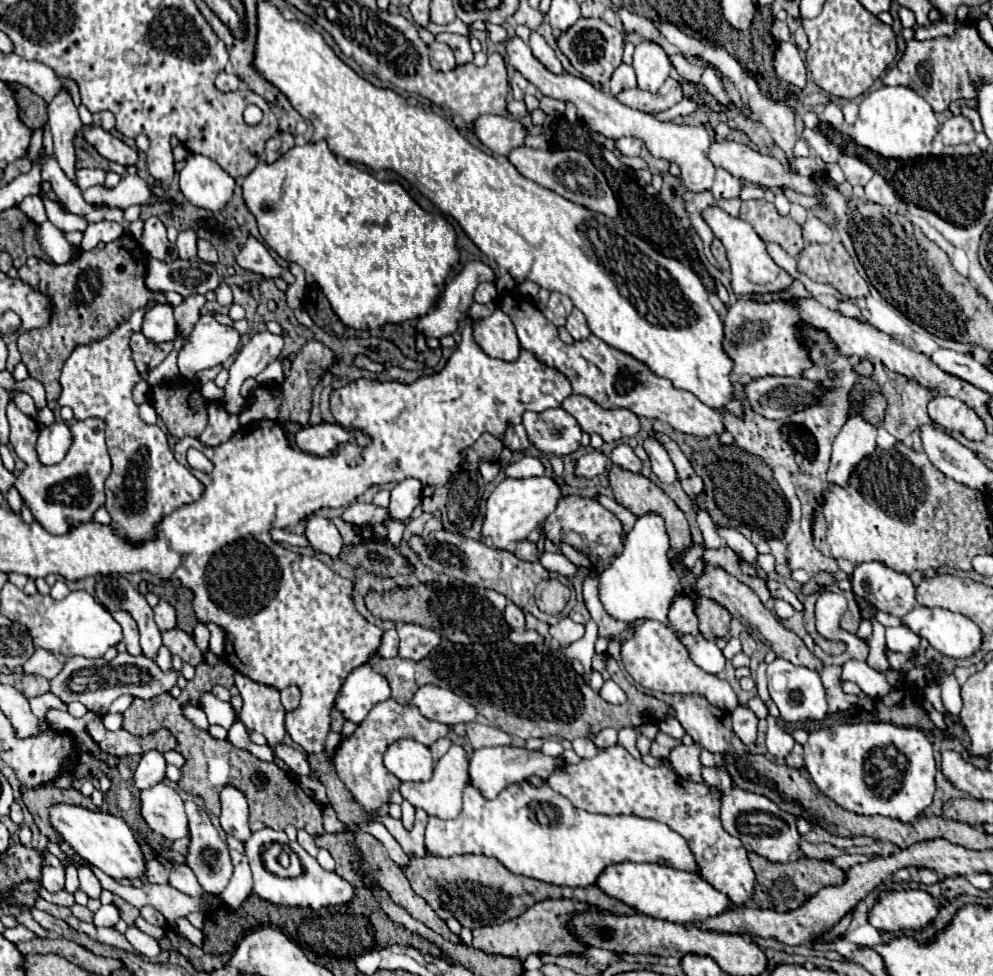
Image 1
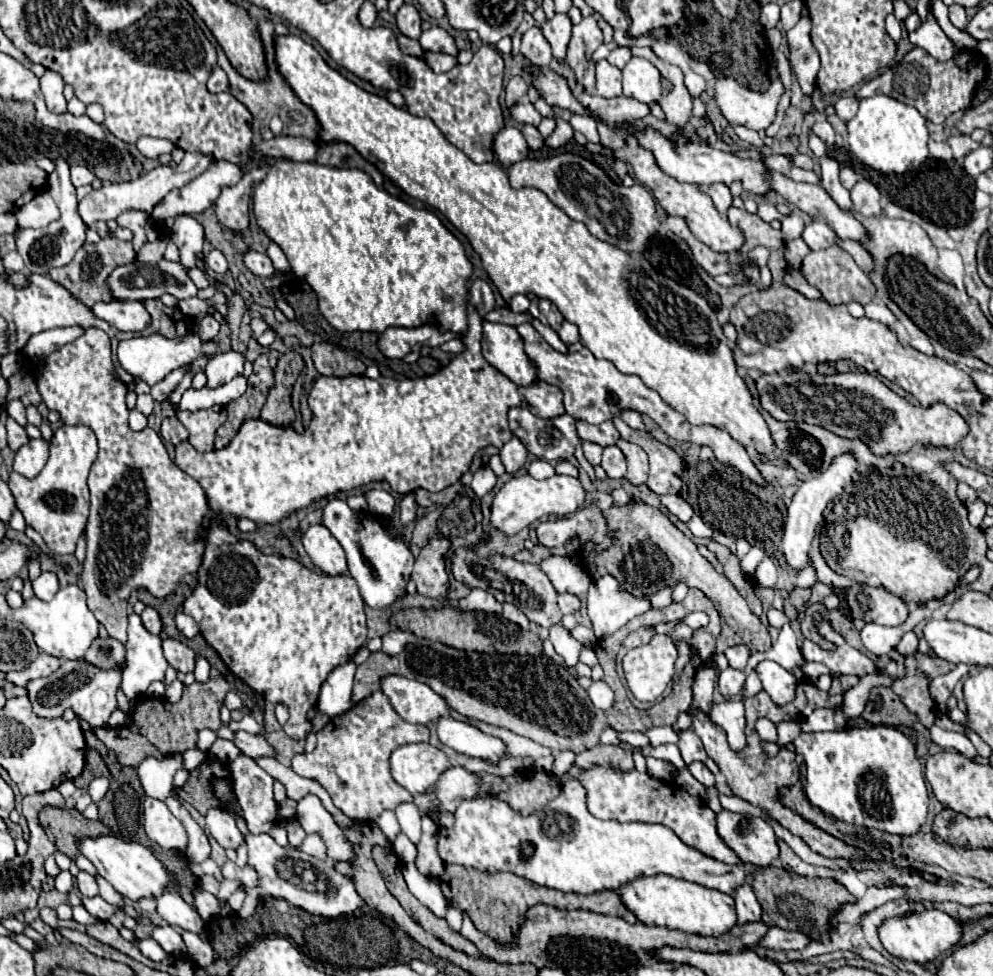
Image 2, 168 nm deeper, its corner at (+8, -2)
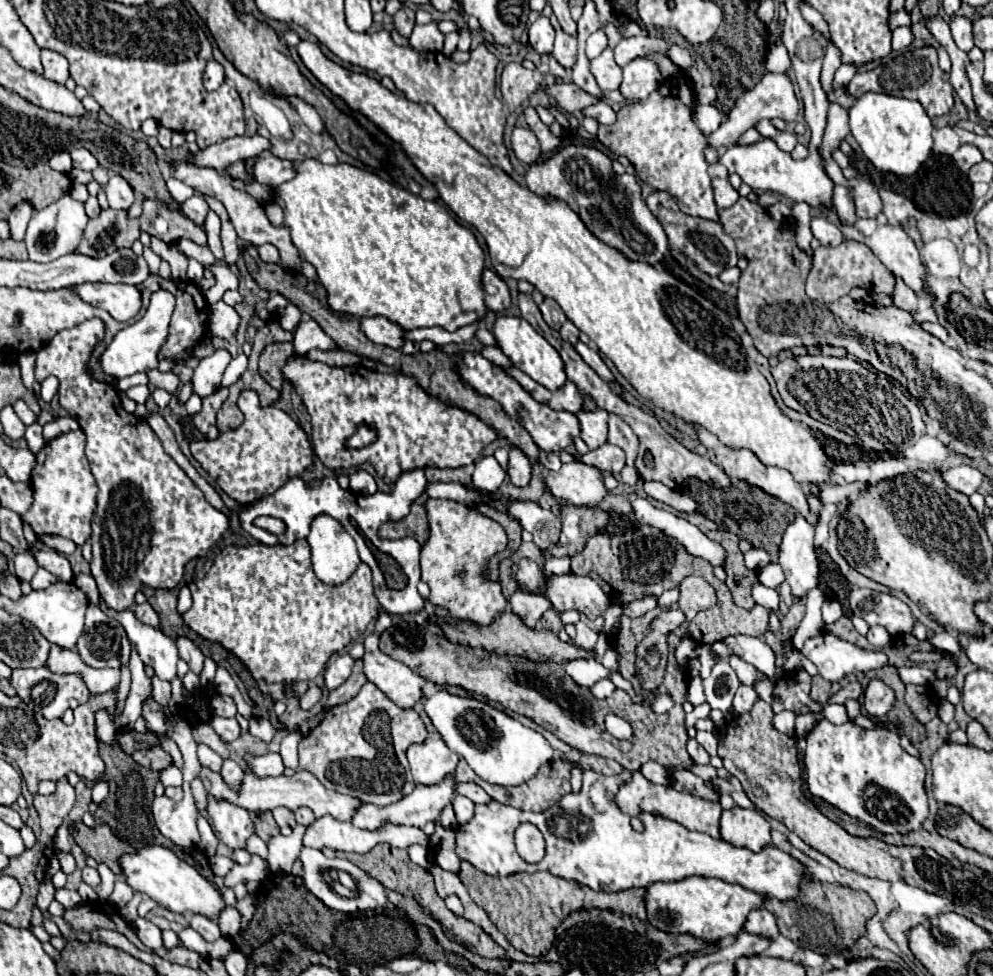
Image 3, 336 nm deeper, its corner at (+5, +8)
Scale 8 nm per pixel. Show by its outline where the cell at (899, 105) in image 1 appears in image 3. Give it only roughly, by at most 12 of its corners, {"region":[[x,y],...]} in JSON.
{"region":[[864,94],[850,132],[882,172],[910,176],[932,150],[920,102]]}

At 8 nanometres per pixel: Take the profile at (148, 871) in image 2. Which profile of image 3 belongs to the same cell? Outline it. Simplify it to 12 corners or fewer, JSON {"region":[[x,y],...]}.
{"region":[[162,846],[120,858],[126,882],[176,914],[218,922],[222,892]]}

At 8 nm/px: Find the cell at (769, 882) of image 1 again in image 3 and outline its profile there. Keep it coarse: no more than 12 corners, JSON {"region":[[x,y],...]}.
{"region":[[804,882],[768,898],[780,934],[804,950],[846,954],[876,906],[866,892]]}

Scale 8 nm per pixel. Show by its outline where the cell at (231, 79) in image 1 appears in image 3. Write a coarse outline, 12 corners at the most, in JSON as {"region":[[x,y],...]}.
{"region":[[216,60],[204,68],[202,80],[206,90],[216,88],[226,80],[224,68]]}

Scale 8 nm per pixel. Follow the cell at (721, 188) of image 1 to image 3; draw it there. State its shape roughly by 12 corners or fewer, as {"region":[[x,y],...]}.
{"region":[[714,178],[714,202],[718,210],[730,208],[740,194],[728,180]]}

